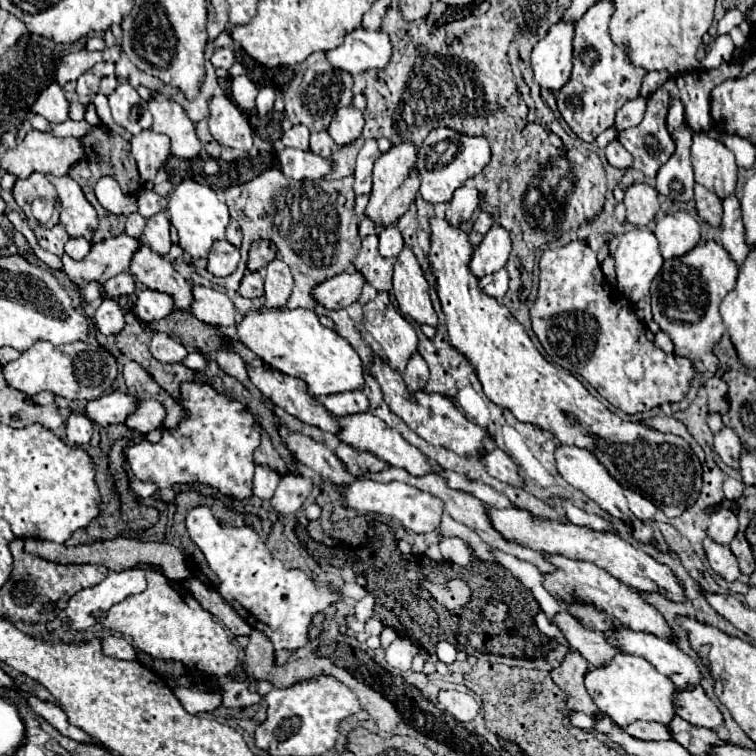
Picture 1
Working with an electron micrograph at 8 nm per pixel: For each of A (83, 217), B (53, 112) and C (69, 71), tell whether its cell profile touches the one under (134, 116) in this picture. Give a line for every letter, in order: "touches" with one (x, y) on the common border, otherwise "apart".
A: apart
B: apart
C: apart

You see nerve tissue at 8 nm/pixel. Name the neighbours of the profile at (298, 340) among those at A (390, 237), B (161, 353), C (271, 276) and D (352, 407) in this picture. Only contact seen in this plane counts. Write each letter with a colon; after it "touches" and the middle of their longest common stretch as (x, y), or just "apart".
A: apart
B: apart
C: touches (273, 307)
D: touches (338, 392)

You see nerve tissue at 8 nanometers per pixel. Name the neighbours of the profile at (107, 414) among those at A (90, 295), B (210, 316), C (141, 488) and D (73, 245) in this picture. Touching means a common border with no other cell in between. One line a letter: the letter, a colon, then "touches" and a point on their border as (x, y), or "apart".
A: apart
B: apart
C: apart
D: apart

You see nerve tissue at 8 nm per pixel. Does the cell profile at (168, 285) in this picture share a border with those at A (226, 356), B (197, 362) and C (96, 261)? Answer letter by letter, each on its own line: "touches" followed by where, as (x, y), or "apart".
A: apart
B: apart
C: touches (132, 256)

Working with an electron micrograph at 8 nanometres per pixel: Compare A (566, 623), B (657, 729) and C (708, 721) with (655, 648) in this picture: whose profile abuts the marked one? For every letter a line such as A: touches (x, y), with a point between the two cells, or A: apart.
A: touches (609, 644)
B: apart
C: touches (688, 689)

